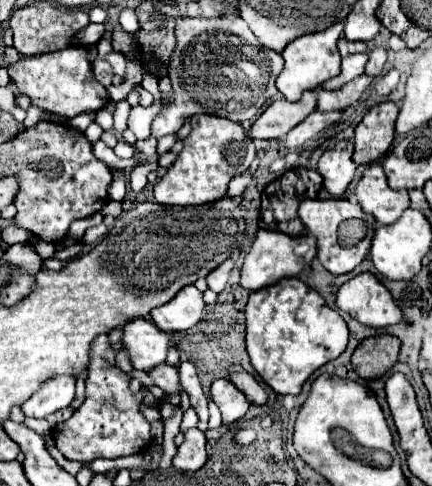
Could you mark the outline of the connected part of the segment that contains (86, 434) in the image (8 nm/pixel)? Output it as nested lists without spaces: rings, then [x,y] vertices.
[[[108,335],[96,337],[96,341],[92,345],[90,361],[92,363],[90,363],[88,377],[86,377],[86,401],[82,403],[80,409],[74,411],[74,415],[68,421],[55,427],[54,439],[56,447],[66,459],[70,459],[70,461],[84,461],[84,463],[100,459],[100,457],[104,457],[104,459],[118,459],[118,457],[142,453],[152,443],[150,421],[144,417],[144,413],[140,409],[146,391],[144,389],[140,389],[138,393],[130,391],[130,377],[128,377],[128,373],[124,373],[124,371],[120,371],[116,367],[116,351],[112,347]]]

